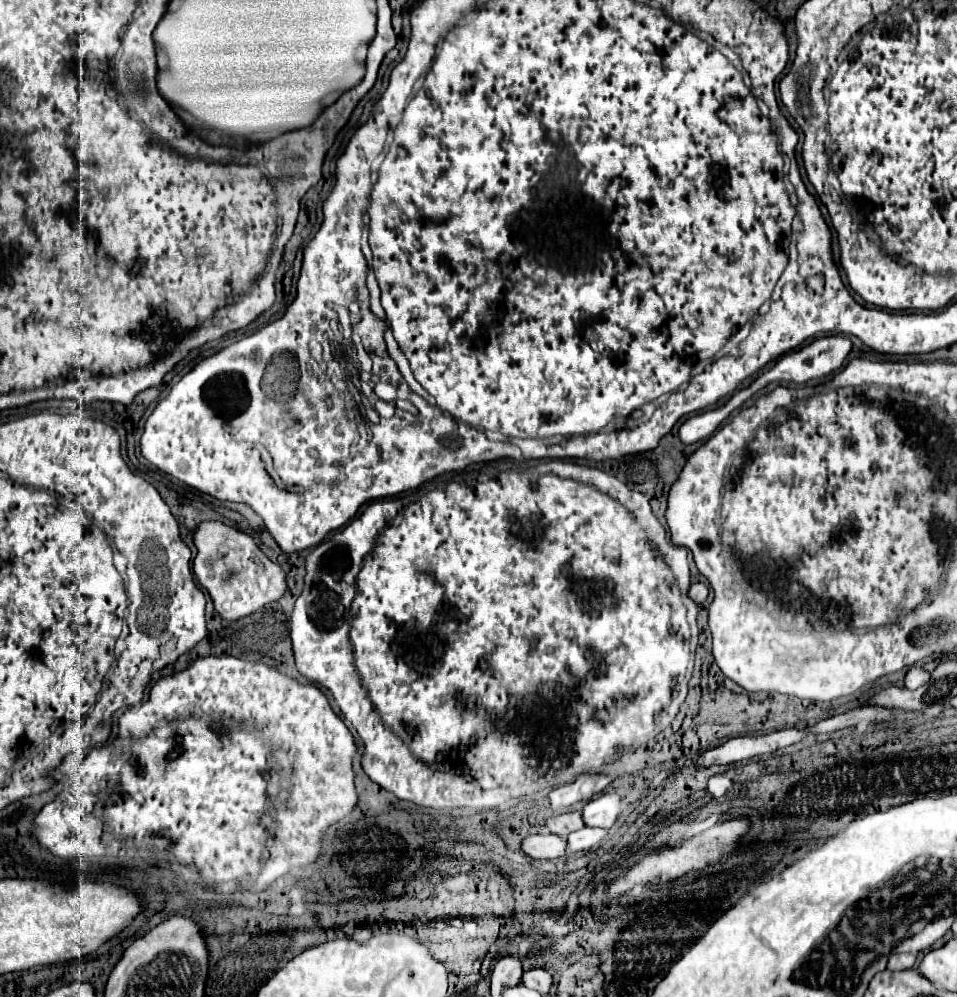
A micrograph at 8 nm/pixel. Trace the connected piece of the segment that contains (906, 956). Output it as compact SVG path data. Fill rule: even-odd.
M895 953L889 957L889 965L887 969L891 971L905 971L905 969L913 969L915 967L917 957L911 953Z

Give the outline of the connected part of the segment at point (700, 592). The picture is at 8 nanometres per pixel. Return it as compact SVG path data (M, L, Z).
M693 583L691 589L689 589L689 597L695 601L695 603L703 603L707 599L707 585L705 583Z

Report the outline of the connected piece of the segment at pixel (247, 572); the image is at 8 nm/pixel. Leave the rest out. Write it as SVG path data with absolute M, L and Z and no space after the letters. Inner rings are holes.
M203 521L193 533L193 543L197 547L193 573L199 585L209 591L215 611L225 621L237 621L261 611L267 603L279 601L287 593L287 573L257 547L251 535L221 521Z

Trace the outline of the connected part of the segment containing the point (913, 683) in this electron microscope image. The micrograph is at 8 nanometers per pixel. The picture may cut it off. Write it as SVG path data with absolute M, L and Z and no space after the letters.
M911 667L905 675L905 687L907 689L917 689L917 687L925 685L929 681L929 677L931 677L931 673L925 671L923 667Z

